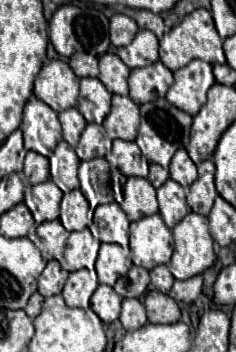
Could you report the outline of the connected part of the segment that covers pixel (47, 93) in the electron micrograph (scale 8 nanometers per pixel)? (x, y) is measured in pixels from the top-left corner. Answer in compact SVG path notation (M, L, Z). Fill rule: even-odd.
M54 59L40 69L34 79L34 95L54 111L76 107L80 77L62 59Z

